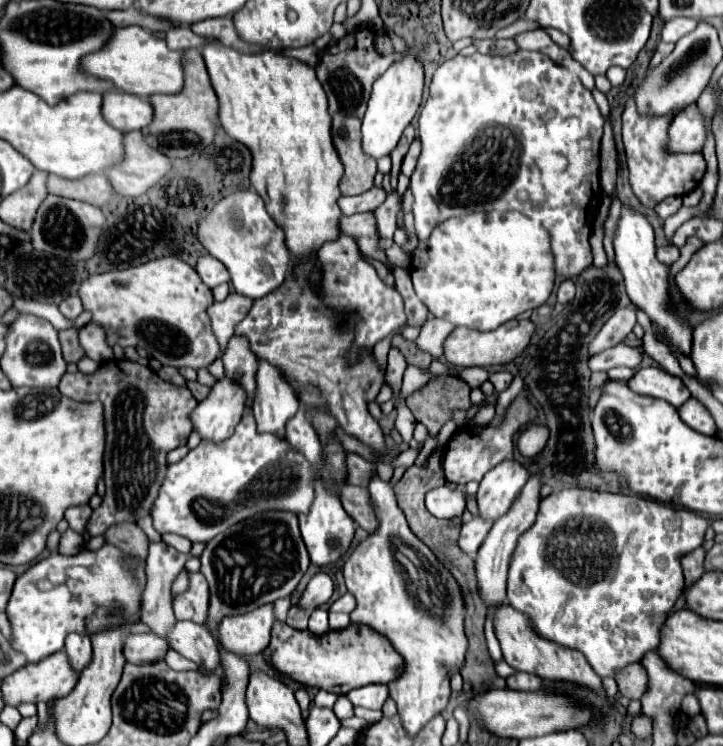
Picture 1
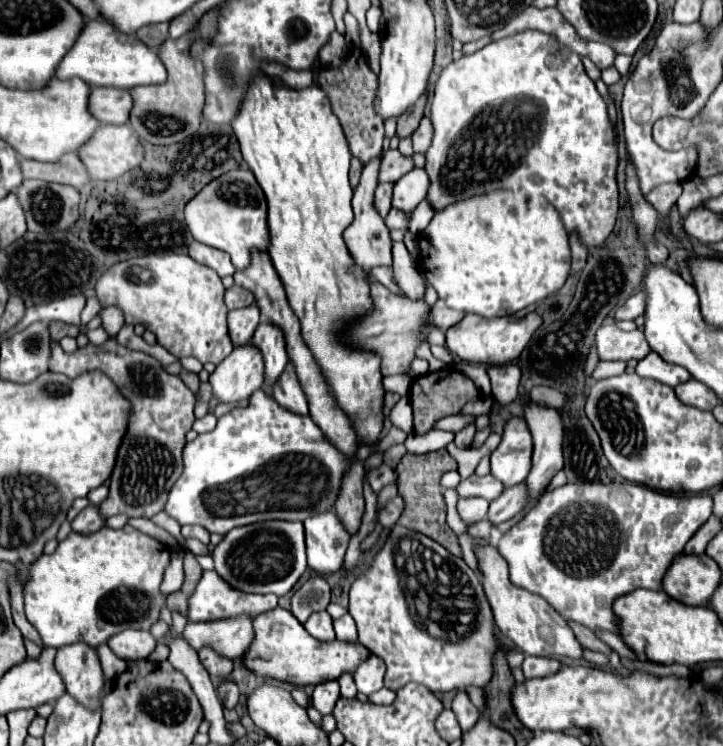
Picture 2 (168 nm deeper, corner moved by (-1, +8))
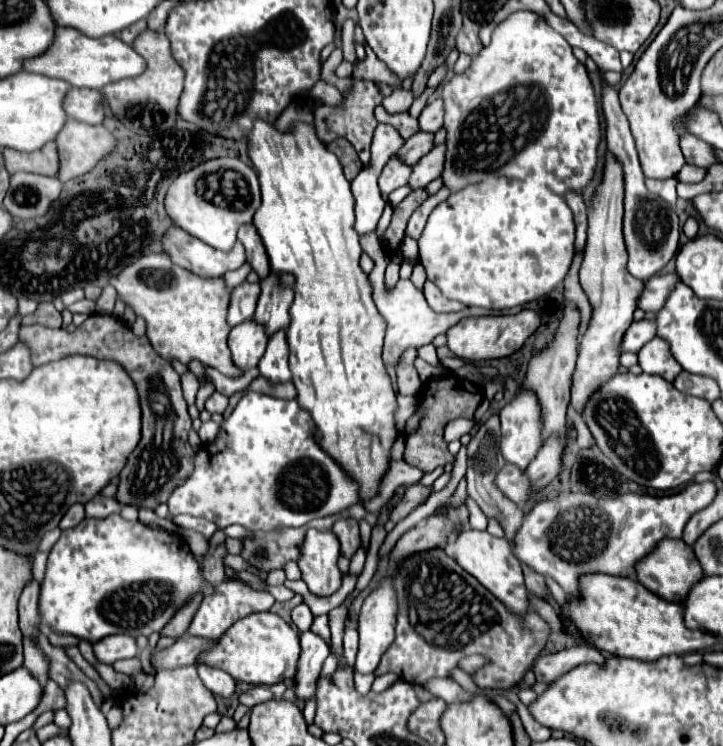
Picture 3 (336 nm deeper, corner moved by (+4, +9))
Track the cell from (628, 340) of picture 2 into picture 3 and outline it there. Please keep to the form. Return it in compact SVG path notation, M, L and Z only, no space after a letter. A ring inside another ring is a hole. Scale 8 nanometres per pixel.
M653 319L635 321L635 323L627 329L627 333L625 333L623 343L621 343L621 349L623 349L623 351L633 351L633 353L637 353L645 343L649 343L649 341L655 337L655 331L657 331L657 327L655 327L655 321L653 321Z

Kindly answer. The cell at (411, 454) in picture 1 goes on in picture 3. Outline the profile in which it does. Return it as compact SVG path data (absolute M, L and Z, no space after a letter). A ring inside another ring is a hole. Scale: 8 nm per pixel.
M249 391L241 397L229 419L219 425L219 435L213 443L203 445L197 453L197 467L193 475L177 487L167 505L171 515L189 513L213 521L219 529L229 525L243 525L251 531L277 531L287 527L303 527L311 519L327 517L355 505L359 501L357 483L333 463L333 459L315 443L313 421L309 413L301 411L297 401L275 399L263 393Z

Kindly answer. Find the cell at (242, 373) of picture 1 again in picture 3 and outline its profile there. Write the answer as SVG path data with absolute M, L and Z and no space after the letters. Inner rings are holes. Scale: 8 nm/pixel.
M243 281L231 291L231 305L229 305L229 325L243 323L245 319L253 317L255 303L259 299L259 283Z

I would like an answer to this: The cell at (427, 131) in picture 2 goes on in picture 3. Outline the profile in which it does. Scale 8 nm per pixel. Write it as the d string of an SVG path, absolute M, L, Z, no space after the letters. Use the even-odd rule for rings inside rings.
M441 97L427 103L425 109L419 115L421 131L433 131L433 133L439 131L443 127L443 115L445 115L445 109L443 109L443 99Z

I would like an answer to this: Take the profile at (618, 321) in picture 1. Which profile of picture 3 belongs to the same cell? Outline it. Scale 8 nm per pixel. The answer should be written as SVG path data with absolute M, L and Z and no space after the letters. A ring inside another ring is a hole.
M667 273L667 275L655 275L653 279L649 279L649 283L645 285L645 291L639 299L639 307L643 311L657 311L665 305L669 293L675 289L675 285L679 283L679 275L675 273Z

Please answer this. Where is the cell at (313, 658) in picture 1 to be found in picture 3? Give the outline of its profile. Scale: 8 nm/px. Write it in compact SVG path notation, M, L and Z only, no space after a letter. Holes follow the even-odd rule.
M253 613L237 623L233 623L225 635L221 635L213 647L201 651L197 657L199 665L219 667L229 673L235 681L243 681L249 685L275 685L283 679L293 679L297 671L301 647L295 629L285 623L277 613Z

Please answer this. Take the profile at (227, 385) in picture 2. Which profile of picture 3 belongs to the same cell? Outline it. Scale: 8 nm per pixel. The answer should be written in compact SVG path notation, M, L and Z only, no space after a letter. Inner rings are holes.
M255 319L235 325L229 333L229 349L231 349L233 361L243 371L259 363L261 355L265 353L265 347L267 347L265 327L261 327L261 323L257 323Z

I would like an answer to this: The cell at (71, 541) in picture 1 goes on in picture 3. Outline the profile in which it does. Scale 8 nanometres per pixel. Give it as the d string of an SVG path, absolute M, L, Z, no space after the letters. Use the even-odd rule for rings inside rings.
M95 495L91 501L85 503L85 513L87 517L97 517L103 519L111 513L121 511L121 503L117 503L117 499L113 497L105 497L105 495Z

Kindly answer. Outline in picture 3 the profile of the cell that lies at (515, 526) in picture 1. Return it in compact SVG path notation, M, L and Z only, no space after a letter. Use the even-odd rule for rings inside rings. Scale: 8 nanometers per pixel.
M565 301L563 317L559 319L557 331L553 335L553 341L549 347L543 347L537 355L531 357L529 367L527 367L527 377L525 377L525 387L533 389L535 395L539 397L541 409L543 409L543 423L545 423L545 437L551 437L555 431L565 429L567 421L567 405L569 405L569 389L571 389L571 375L575 371L575 361L577 361L577 345L579 345L579 323L581 315L579 309L569 305Z

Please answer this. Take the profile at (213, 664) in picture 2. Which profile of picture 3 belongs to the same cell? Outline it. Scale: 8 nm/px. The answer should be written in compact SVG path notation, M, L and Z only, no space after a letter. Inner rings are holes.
M199 665L197 673L199 673L203 685L209 691L213 691L215 695L219 695L219 697L231 697L235 693L235 681L225 671L213 669L213 667L207 667L207 665Z

